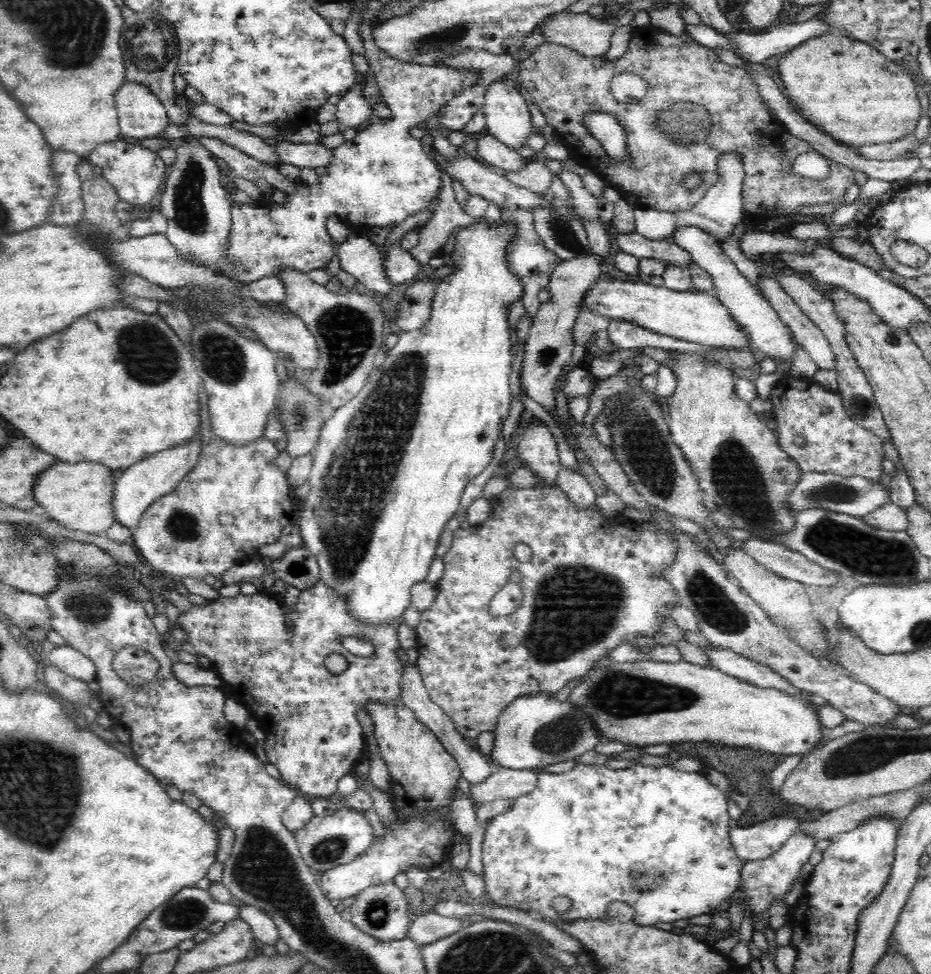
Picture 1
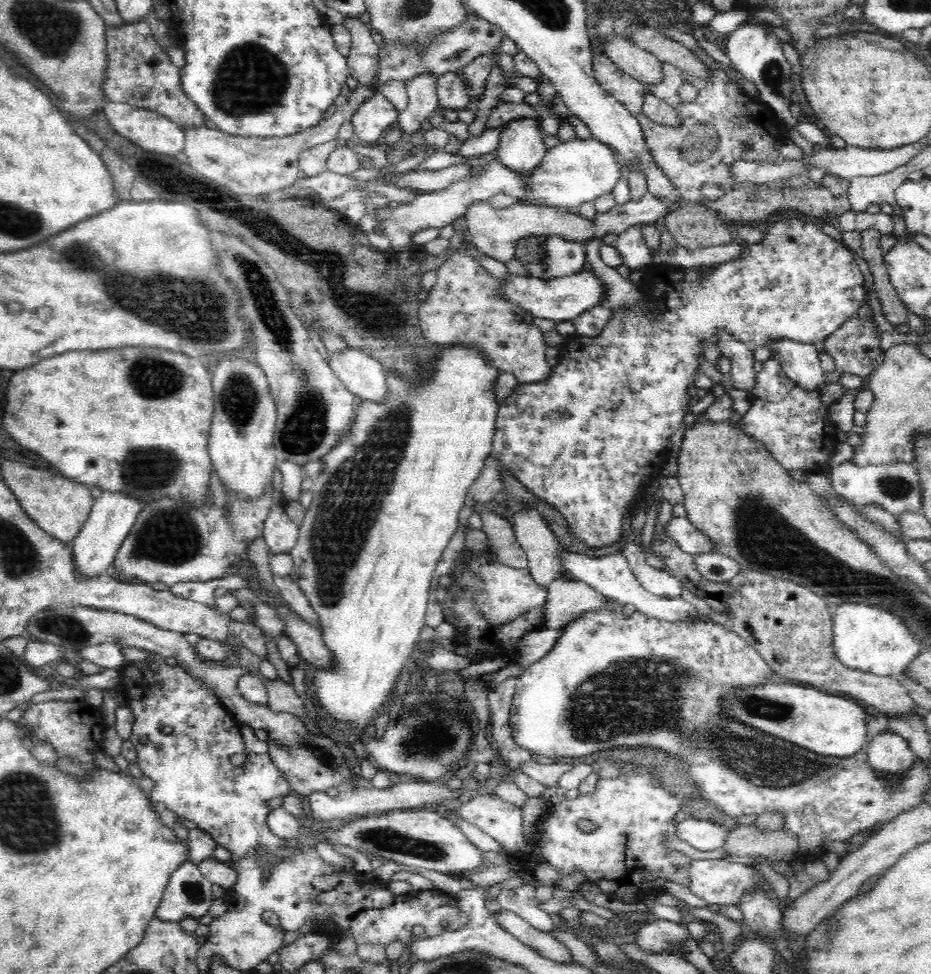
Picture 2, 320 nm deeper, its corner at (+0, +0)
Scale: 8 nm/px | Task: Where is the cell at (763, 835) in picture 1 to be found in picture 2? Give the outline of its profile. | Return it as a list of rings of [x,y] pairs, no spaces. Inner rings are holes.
[[[690,816],[679,822],[678,831],[685,843],[698,850],[707,851],[721,848],[729,829],[721,824]]]

